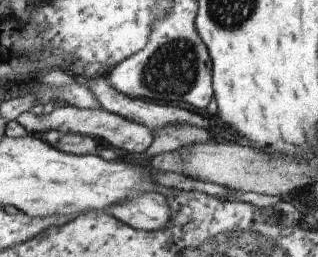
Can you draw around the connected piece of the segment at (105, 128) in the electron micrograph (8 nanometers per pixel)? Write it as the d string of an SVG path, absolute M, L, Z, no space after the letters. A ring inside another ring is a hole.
M70 104L56 105L55 109L48 114L34 115L33 112L24 112L17 117L17 122L26 129L27 133L46 133L50 130L62 134L84 134L94 139L102 139L110 143L116 149L124 149L130 153L144 153L153 140L151 129L148 126L138 122L123 118L120 114L115 114L100 108L89 110L88 108L79 108Z

